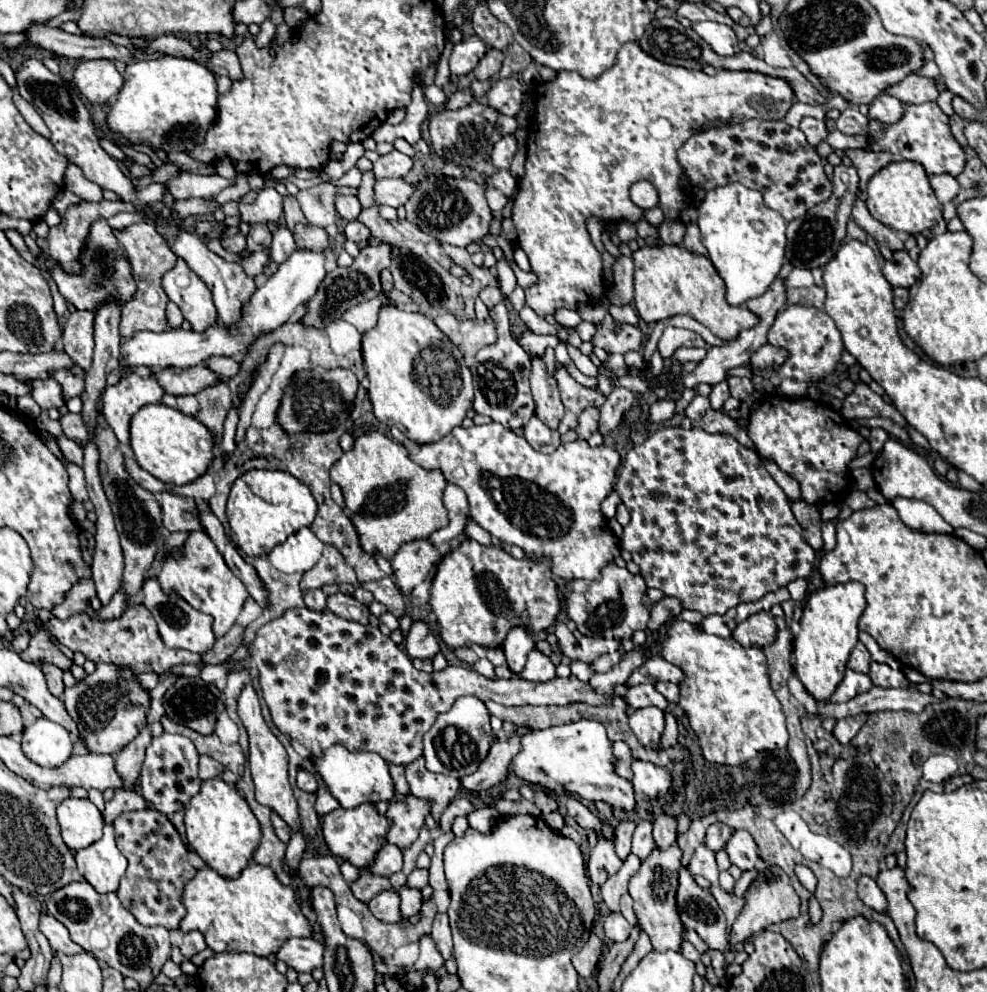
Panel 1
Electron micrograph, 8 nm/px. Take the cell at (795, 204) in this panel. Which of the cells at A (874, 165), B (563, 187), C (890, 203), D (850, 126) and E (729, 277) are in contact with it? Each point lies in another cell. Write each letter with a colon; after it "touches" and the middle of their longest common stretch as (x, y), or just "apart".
A: apart
B: touches (713, 126)
C: apart
D: apart
E: touches (756, 190)

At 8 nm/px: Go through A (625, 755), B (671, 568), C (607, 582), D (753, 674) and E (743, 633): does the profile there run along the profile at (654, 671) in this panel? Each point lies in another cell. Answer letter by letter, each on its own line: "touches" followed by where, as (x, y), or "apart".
A: apart
B: apart
C: apart
D: touches (676, 666)
E: apart

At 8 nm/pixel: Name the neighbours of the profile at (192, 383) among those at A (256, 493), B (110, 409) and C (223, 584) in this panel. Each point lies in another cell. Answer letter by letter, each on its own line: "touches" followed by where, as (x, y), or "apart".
A: apart
B: touches (159, 383)
C: apart

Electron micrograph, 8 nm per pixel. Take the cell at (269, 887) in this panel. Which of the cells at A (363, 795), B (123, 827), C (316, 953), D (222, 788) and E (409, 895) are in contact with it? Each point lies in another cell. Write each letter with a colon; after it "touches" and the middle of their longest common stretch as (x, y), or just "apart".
A: apart
B: touches (182, 901)
C: touches (293, 937)
D: touches (227, 876)
E: apart

